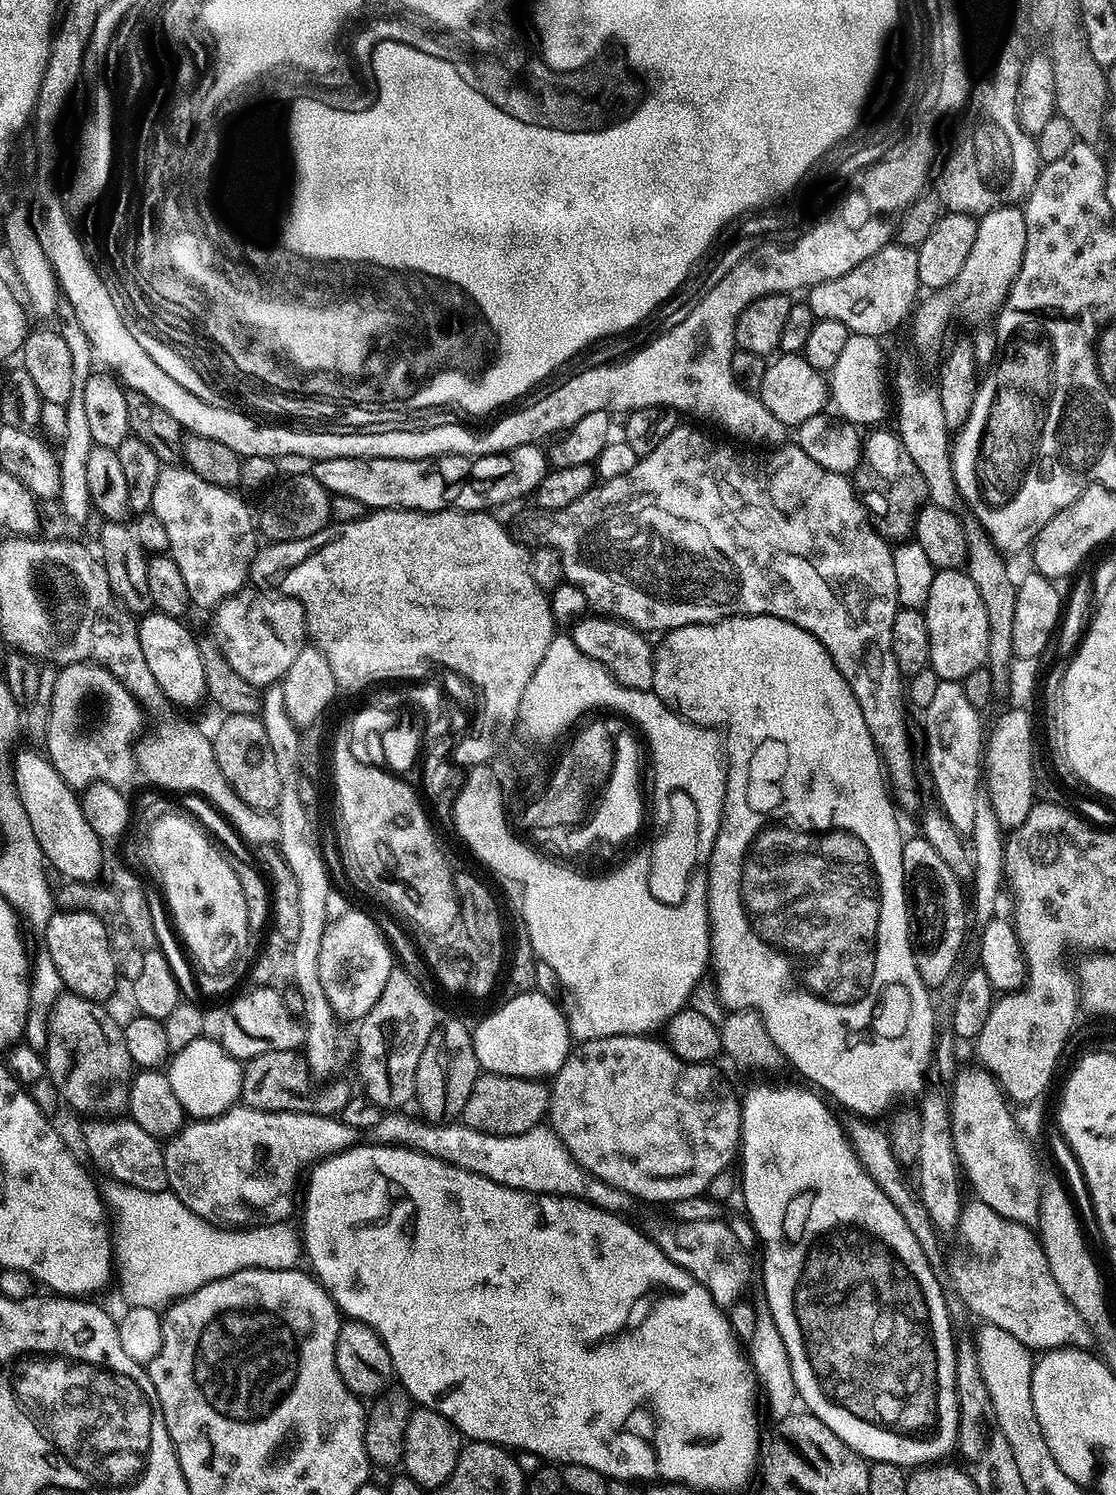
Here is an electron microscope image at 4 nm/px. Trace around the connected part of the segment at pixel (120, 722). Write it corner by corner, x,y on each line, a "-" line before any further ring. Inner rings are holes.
85,662
83,664
66,664
60,668
58,680
54,685
54,698
50,702
50,718
48,719
48,735
46,737
46,755
52,761
52,765
58,770
58,774
62,774
65,782
74,790
87,790
94,784
112,784
113,787
123,789
124,784
128,784
132,780
132,775
135,777
138,772
136,763
136,753
134,749
137,747
138,741
141,739
140,727
144,724
144,712
140,708
132,691
119,680
109,668
105,668
102,664
94,664

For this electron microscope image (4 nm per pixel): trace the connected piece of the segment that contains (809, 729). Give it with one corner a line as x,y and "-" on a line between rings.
728,616
714,624
687,624
663,633
659,640
660,645
655,645
652,658
652,691
666,707
691,724
719,730
726,737
728,785
724,795
724,815
712,841
706,885
708,920
712,925
710,968
713,973
716,971
714,985
720,991
720,1003
728,1010
755,1009
781,1057
796,1067
798,1075
805,1076
800,1078
819,1089
825,1097
836,1099
842,1107
857,1112
860,1118
882,1115
895,1100
919,1097
925,1091
924,1079
928,1074
930,1076
933,1067
936,1046
934,996
918,974
908,937
908,894
904,891
902,874
902,846
906,836
900,833
900,820
896,817
898,808
893,797
888,797
890,788
886,783
886,769
866,726
866,718
862,718
862,706
858,706
854,690
850,690
846,678
842,678
838,666
834,666
818,638
777,616

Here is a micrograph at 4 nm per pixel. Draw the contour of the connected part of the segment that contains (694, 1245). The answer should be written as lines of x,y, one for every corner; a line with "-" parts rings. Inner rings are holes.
723,1219
702,1222
667,1222
654,1235
655,1247
659,1248
669,1261
682,1266
714,1298
716,1305
728,1310
745,1299
744,1291
752,1280
752,1260
749,1249
734,1238
734,1230

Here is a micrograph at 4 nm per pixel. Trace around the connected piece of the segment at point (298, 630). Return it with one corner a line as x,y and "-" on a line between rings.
245,586
224,600
214,615
211,631
220,644
222,654
226,654
226,662
230,662
230,666
234,666
234,670
251,684
267,686
283,681
286,670
290,670
294,658
298,658
306,646
308,619
304,607
293,596

